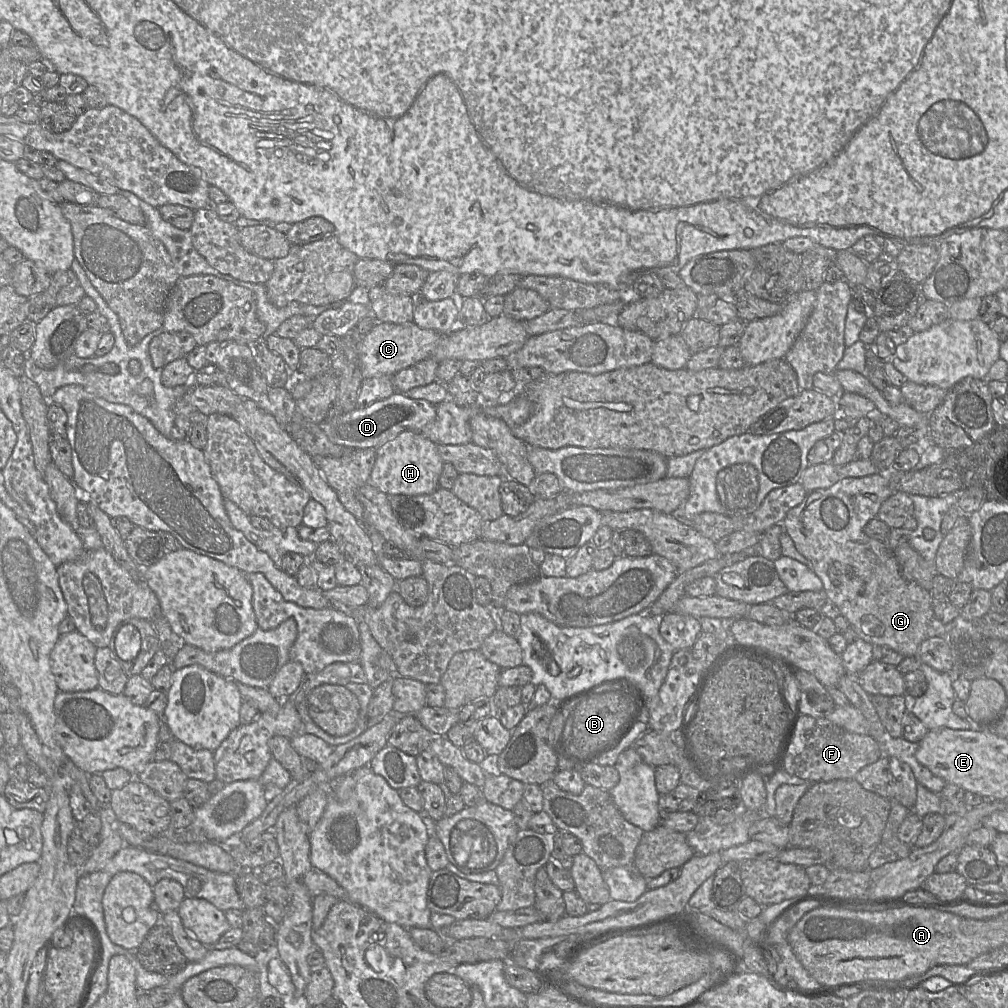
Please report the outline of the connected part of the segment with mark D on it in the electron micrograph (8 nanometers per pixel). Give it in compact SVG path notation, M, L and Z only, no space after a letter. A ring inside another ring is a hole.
M394 392L386 399L367 407L356 407L319 425L329 440L347 448L378 448L403 431L419 432L436 418L436 407L424 399L412 399L402 392Z

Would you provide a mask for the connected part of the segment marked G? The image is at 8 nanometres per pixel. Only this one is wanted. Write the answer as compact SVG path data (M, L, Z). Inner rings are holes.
M888 473L842 478L829 488L807 492L803 501L787 512L782 525L797 551L812 563L829 601L839 608L858 638L873 646L887 646L904 657L918 656L919 647L927 638L928 626L934 618L931 592L902 575L886 542L870 538L864 532L865 525L877 517L881 504L892 494Z

